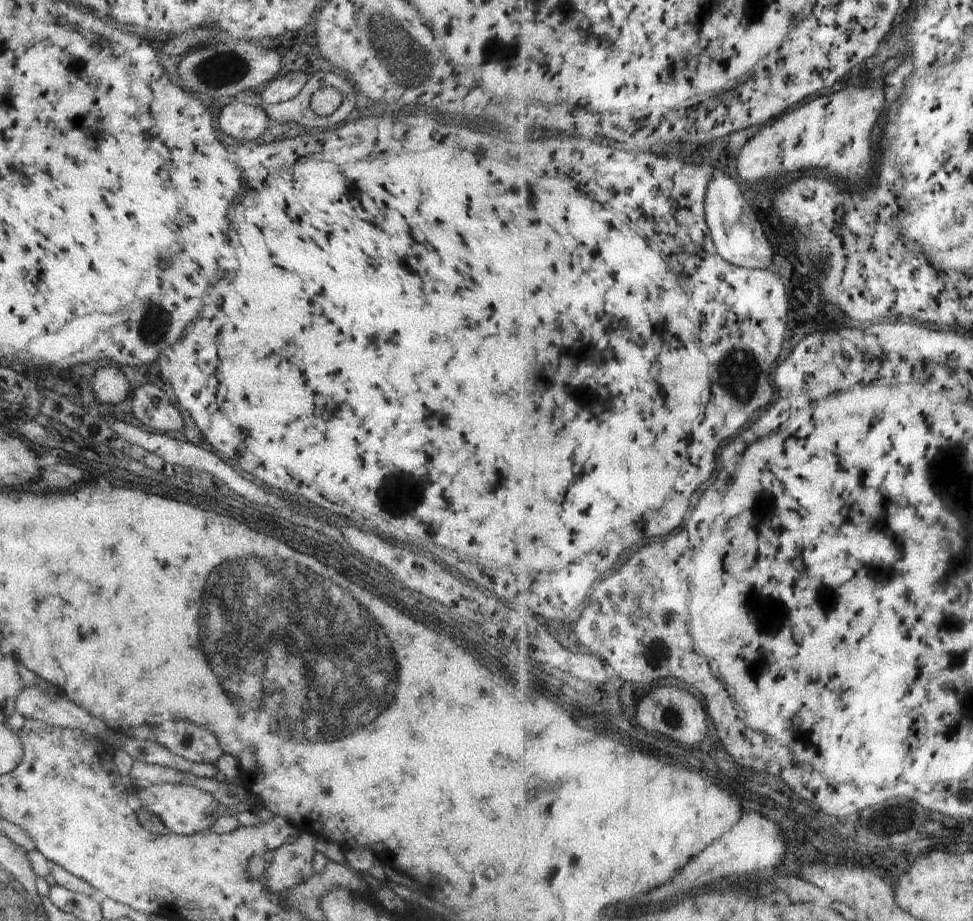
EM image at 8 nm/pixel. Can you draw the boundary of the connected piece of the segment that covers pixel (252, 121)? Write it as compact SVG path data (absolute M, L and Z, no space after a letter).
M233 99L226 100L226 108L222 108L218 116L220 130L238 138L238 140L256 140L268 128L270 119L263 106L247 105Z

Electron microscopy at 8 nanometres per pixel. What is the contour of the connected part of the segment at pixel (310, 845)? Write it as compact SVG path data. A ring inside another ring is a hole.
M298 830L294 843L284 843L274 852L274 859L267 865L267 887L277 893L308 880L314 873L312 858L316 854L318 837Z

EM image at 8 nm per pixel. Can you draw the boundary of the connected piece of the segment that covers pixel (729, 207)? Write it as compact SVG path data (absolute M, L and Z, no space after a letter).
M716 170L716 176L712 177L706 193L706 210L708 220L714 232L716 246L728 262L734 262L736 266L746 266L746 268L770 268L774 264L774 248L764 232L762 222L754 214L752 206L748 204L740 184L724 174L722 170Z

